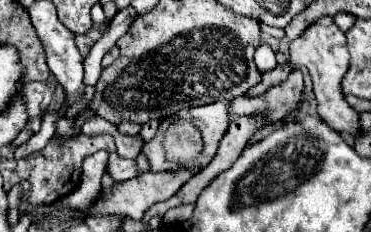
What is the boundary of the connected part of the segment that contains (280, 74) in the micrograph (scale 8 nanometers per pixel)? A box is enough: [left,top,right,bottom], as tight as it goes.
[247,66,293,98]

